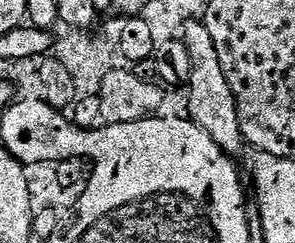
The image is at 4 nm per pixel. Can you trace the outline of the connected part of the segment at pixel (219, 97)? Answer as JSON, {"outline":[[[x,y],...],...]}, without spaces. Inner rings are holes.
{"outline":[[[195,19],[187,21],[180,38],[188,46],[188,58],[192,58],[190,82],[184,88],[189,119],[199,124],[231,158],[238,158],[242,151],[247,151],[248,145],[240,130],[236,98],[232,94],[232,86],[228,86],[228,78],[224,78],[224,69],[220,67],[220,57],[216,55],[212,34],[208,34],[205,22]]]}

